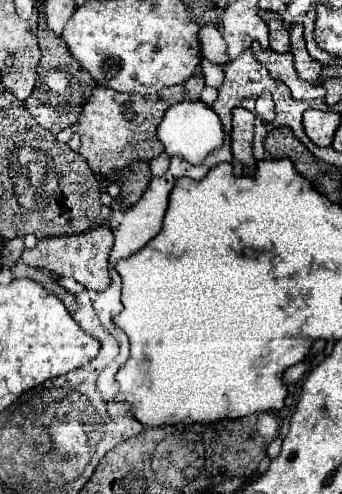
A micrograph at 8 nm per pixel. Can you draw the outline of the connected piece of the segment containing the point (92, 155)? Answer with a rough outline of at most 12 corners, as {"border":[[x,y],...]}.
{"border":[[199,72],[151,96],[97,86],[75,130],[101,176],[165,150],[167,108],[197,100]]}

